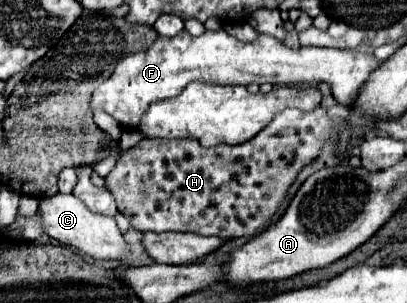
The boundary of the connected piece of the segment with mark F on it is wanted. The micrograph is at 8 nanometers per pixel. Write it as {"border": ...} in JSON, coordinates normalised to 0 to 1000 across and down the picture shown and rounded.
{"border":[[[455,96],[430,122],[386,122],[386,135],[337,168],[317,188],[307,188],[297,208],[287,208],[278,248],[238,287],[229,307],[224,353],[229,366],[253,360],[273,386],[287,393],[287,406],[302,426],[337,426],[346,406],[346,386],[361,373],[366,347],[381,333],[405,333],[420,320],[435,320],[464,274],[474,267],[518,267],[518,274],[577,274],[577,281],[612,281],[612,274],[666,274],[666,281],[720,281],[720,274],[808,274],[818,320],[853,360],[862,360],[867,333],[877,327],[877,294],[902,267],[912,234],[936,215],[916,195],[916,182],[892,182],[872,168],[848,162],[789,162],[789,155],[740,155],[740,162],[710,162],[686,129],[666,116],[636,116],[627,142],[597,142],[568,116],[558,116],[548,96],[538,102],[504,102],[494,122],[464,116]]]}

